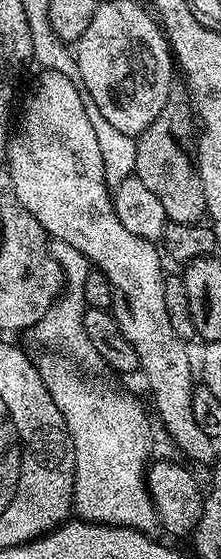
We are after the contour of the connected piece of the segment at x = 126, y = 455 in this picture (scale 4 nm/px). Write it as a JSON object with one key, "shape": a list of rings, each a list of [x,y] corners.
{"shape":[[[50,240],[49,251],[51,259],[59,265],[61,273],[65,276],[65,284],[61,287],[57,302],[43,315],[43,319],[39,319],[39,323],[33,326],[31,336],[49,352],[35,357],[35,364],[41,371],[41,378],[51,399],[55,399],[55,407],[59,407],[59,415],[63,415],[65,430],[73,441],[73,504],[76,516],[83,521],[94,521],[97,525],[118,525],[140,533],[156,534],[159,529],[157,512],[149,488],[145,486],[145,474],[151,464],[149,452],[153,449],[153,429],[149,426],[149,417],[145,414],[144,407],[131,394],[120,393],[101,381],[92,381],[81,374],[81,369],[73,357],[94,356],[91,343],[87,339],[87,331],[83,331],[83,315],[87,308],[83,299],[83,283],[87,283],[91,266],[82,253],[71,247],[71,243]]]}

